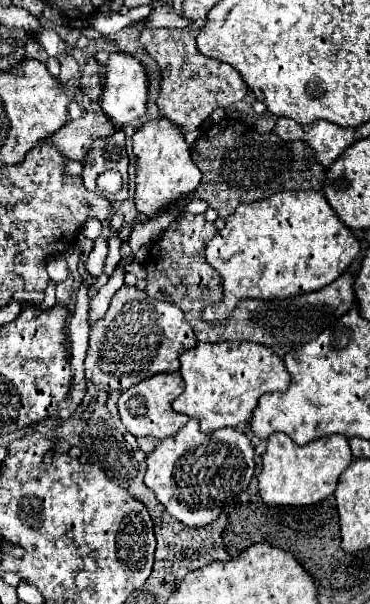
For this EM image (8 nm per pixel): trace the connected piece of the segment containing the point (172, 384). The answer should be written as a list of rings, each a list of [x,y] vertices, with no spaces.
[[[179,372],[157,374],[157,376],[147,378],[147,382],[135,384],[131,390],[123,392],[123,398],[119,398],[121,422],[137,438],[153,436],[153,438],[165,440],[169,436],[175,436],[185,426],[185,422],[189,420],[185,414],[179,414],[171,408],[171,402],[183,392],[183,388],[185,386],[183,386],[183,378]]]

